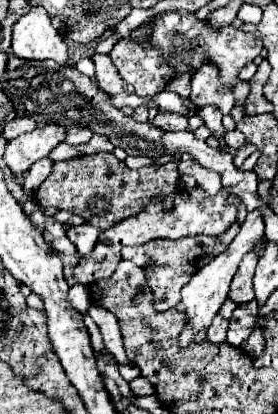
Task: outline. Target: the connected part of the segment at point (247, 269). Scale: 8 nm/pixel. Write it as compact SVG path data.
M253 250L241 260L237 274L231 282L231 290L229 290L229 298L235 304L243 304L243 302L251 302L255 298L253 294L253 274L255 274L255 266L257 266L257 254L253 254Z

